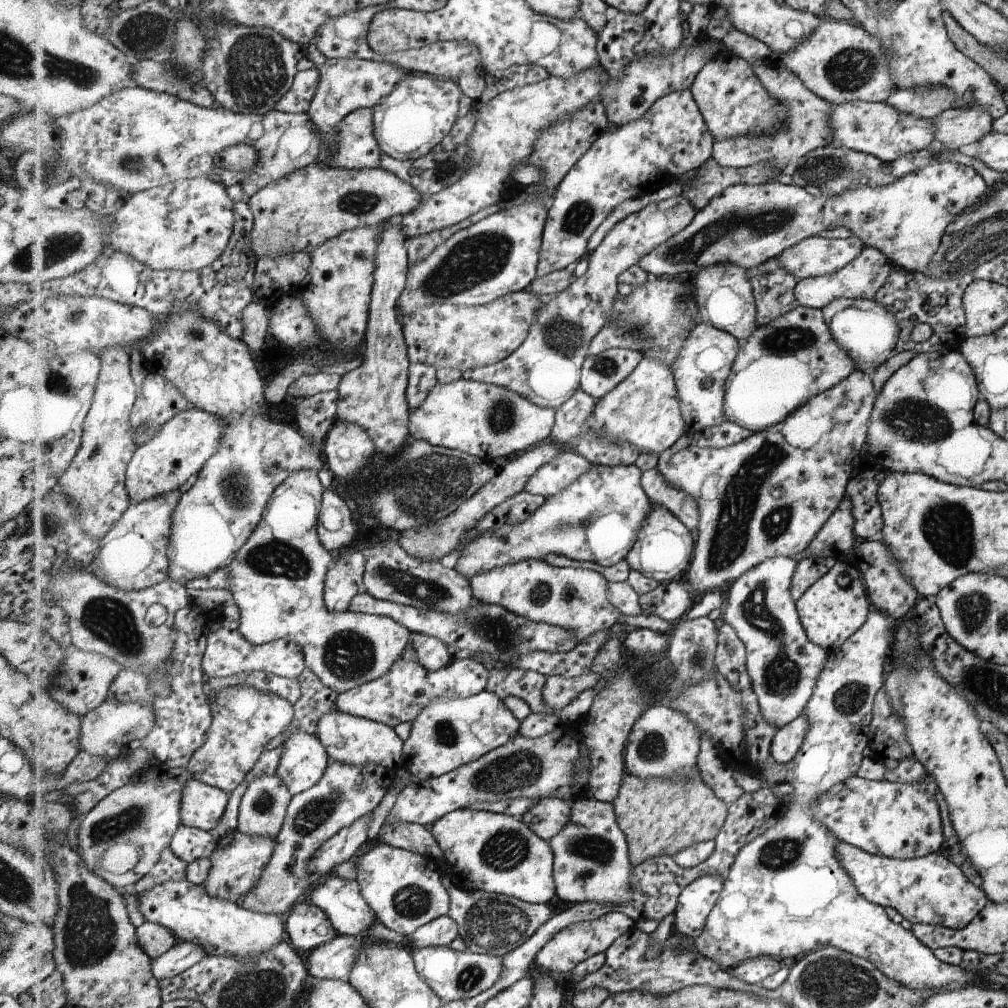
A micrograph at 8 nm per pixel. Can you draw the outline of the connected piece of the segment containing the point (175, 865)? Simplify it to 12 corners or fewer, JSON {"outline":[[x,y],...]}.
{"outline":[[171,847],[164,850],[151,873],[135,890],[151,890],[159,883],[187,879],[190,864]]}

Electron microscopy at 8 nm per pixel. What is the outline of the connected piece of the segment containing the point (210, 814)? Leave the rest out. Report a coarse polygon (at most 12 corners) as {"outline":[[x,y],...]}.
{"outline":[[193,778],[182,824],[213,830],[229,792]]}

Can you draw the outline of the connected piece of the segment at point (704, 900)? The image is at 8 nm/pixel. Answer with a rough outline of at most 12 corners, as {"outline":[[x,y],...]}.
{"outline":[[705,875],[685,887],[675,932],[703,932],[726,876]]}

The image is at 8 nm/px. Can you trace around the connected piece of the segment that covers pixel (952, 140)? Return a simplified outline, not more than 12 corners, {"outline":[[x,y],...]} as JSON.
{"outline":[[986,108],[945,109],[935,138],[950,149],[979,141],[993,118]]}

